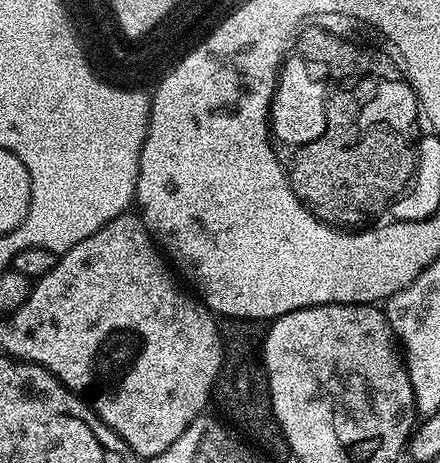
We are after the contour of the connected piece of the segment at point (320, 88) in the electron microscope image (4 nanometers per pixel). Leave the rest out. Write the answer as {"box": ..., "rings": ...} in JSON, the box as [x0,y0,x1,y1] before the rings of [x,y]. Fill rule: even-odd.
{"box":[269,54,329,148],"rings":[[[298,54],[291,55],[282,61],[279,78],[275,82],[275,93],[271,99],[269,113],[269,128],[280,145],[283,143],[289,145],[289,148],[296,148],[315,141],[324,133],[327,125],[326,102],[329,77],[326,71],[319,70],[315,62],[309,62]]]}

